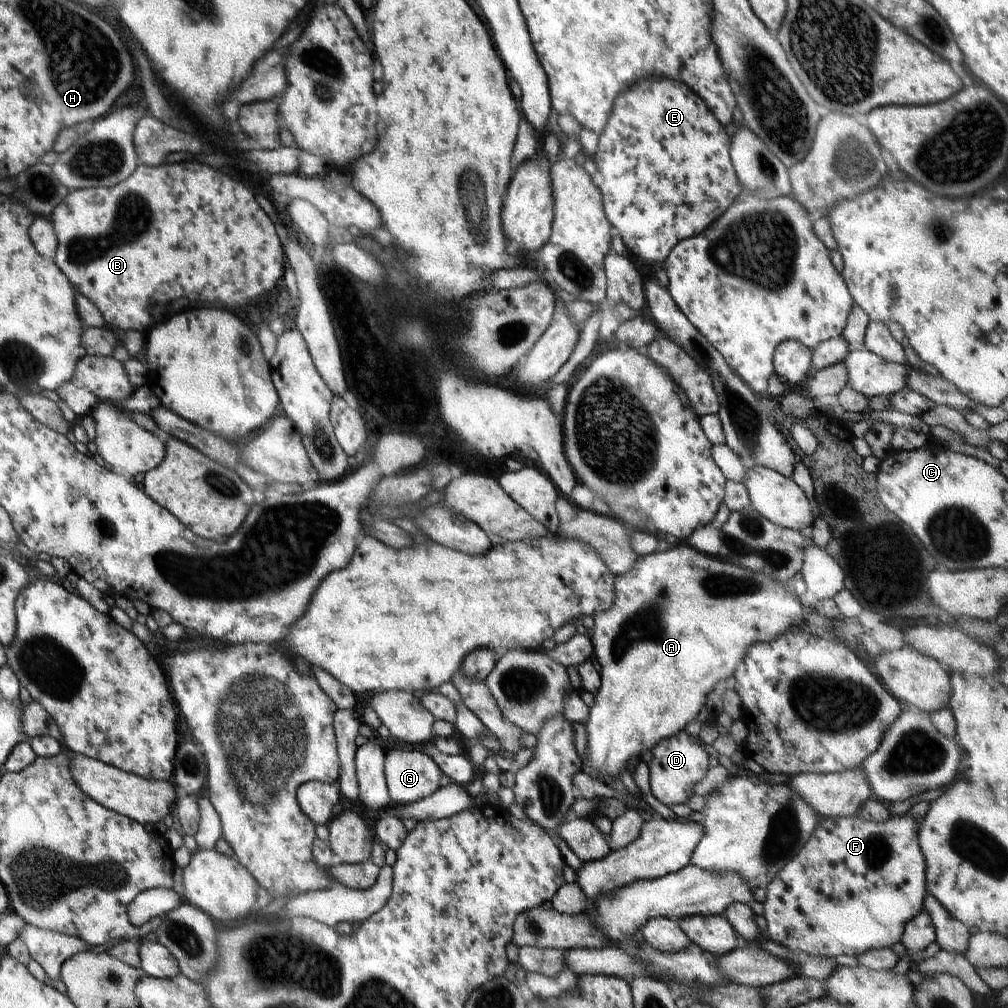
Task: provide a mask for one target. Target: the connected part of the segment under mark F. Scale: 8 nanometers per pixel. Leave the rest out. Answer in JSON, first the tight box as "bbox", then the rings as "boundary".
{"bbox":[760,812,926,958],"boundary":[[[907,812],[898,817],[891,816],[886,822],[873,823],[858,817],[820,817],[817,827],[814,829],[810,840],[778,871],[776,878],[765,888],[767,892],[766,900],[763,902],[764,913],[760,919],[763,923],[763,930],[767,931],[770,939],[774,942],[787,946],[790,950],[805,952],[809,955],[819,957],[834,958],[840,954],[856,956],[872,949],[885,949],[896,944],[900,940],[905,926],[920,914],[923,909],[923,900],[926,896],[926,861],[922,856],[918,844],[918,828],[913,817]]]}

